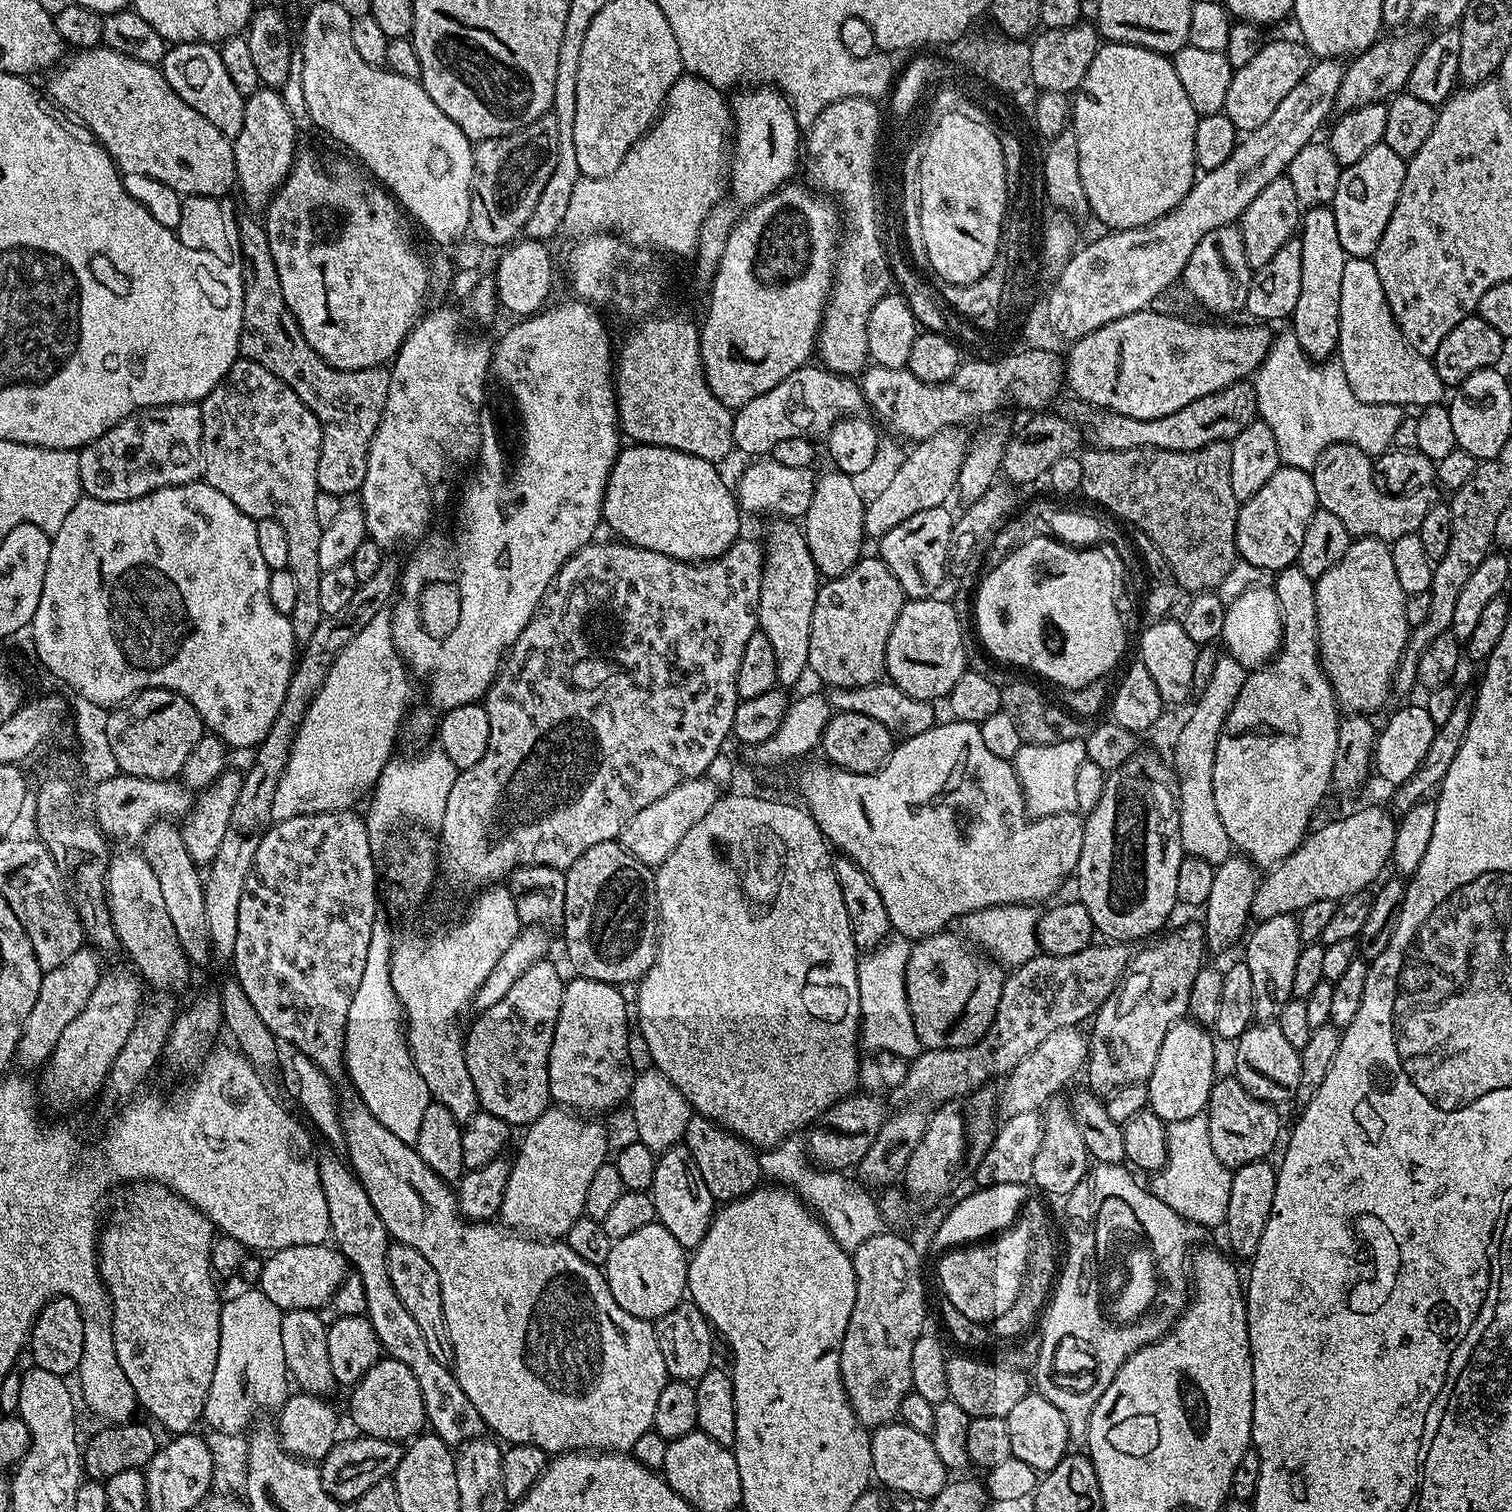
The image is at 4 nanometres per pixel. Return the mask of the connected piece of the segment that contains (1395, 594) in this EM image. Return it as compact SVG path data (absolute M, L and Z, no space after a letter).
M1373 536L1353 539L1352 545L1314 581L1316 585L1316 633L1320 643L1320 665L1332 684L1336 703L1348 714L1373 714L1388 700L1393 691L1392 679L1404 649L1408 647L1409 626L1406 622L1408 597L1398 583L1389 541Z

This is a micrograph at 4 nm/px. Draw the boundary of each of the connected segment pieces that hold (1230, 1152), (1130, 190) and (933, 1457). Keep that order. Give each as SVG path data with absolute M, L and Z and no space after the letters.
M1234 1078L1217 1079L1212 1085L1206 1115L1210 1122L1210 1146L1226 1167L1233 1170L1246 1166L1255 1160L1271 1157L1272 1147L1280 1136L1280 1116L1277 1105L1254 1098Z
M1105 43L1094 54L1094 62L1090 62L1090 70L1086 70L1086 78L1082 78L1079 88L1074 93L1072 100L1072 115L1070 127L1078 138L1078 170L1082 174L1082 190L1086 190L1089 213L1097 216L1108 230L1117 228L1137 228L1143 224L1154 222L1165 216L1186 194L1196 182L1198 169L1194 158L1194 130L1198 117L1194 106L1190 106L1190 98L1182 82L1178 82L1178 74L1174 70L1171 59L1167 55L1151 52L1148 48L1139 48L1133 44Z
M893 1422L881 1424L871 1433L871 1437L872 1475L889 1488L889 1493L919 1496L922 1500L931 1501L948 1483L949 1469L945 1468L942 1458L938 1458L931 1436L918 1434L918 1430L910 1430L910 1426Z

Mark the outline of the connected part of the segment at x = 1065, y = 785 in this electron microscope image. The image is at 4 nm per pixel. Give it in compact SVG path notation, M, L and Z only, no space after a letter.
M1083 739L1058 742L1050 746L1021 743L1014 761L1020 785L1024 788L1024 805L1032 818L1055 816L1057 812L1075 812L1080 800L1080 767L1086 764Z

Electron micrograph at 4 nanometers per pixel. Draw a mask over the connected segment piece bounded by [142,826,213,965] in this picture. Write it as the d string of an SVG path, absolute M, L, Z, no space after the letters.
M176 826L149 828L147 836L142 841L142 855L146 858L150 870L154 870L154 878L158 878L162 899L166 902L166 911L170 913L170 922L174 922L178 942L182 942L182 950L188 955L189 961L193 965L211 961L213 952L206 920L205 877L186 850L186 842L182 838L180 828Z

